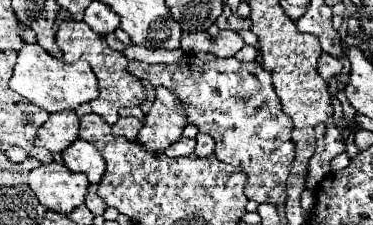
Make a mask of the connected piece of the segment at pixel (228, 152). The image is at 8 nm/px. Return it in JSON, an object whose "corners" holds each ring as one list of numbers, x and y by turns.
{"corners":[[186,56,174,64,130,60,128,70,140,80,168,88,184,102,188,122,216,140,216,158,246,172,248,184,244,194,248,200,270,202,276,206,286,202,286,178,294,160,294,144,290,138,294,124,282,112,268,70,258,62,240,62,236,58,202,62,196,56]]}

